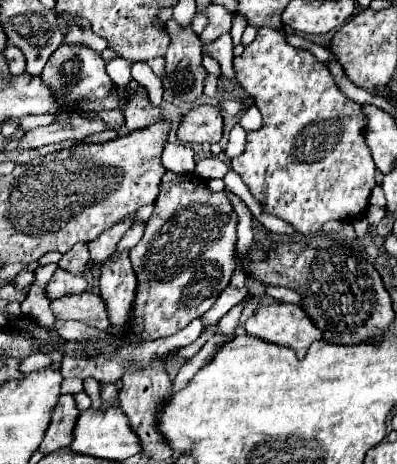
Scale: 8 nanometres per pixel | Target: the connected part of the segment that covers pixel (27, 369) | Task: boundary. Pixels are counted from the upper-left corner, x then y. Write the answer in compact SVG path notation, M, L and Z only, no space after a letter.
M37 352L28 356L27 358L21 360L19 369L25 375L31 373L32 371L37 371L42 368L48 367L53 363L51 358L41 352Z

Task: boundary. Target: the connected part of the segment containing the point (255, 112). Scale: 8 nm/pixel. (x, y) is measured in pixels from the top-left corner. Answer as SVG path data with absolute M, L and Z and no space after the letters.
M247 105L241 113L241 121L245 131L251 131L251 129L259 129L261 127L261 113L259 109L255 109L255 105Z

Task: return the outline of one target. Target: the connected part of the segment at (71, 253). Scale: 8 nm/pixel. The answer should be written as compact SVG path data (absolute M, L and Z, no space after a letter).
M77 243L73 245L67 253L61 255L59 259L59 267L69 269L69 271L77 271L77 273L85 273L85 265L89 261L89 251L87 251L87 243Z

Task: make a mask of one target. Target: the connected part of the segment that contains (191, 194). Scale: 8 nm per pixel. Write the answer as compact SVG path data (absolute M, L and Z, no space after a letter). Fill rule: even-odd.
M165 171L155 211L145 225L145 235L129 251L139 281L135 323L147 333L147 339L169 337L213 307L239 267L235 245L237 213L227 195L211 191L197 175L179 177L173 171ZM177 179L185 181L185 185L173 185Z

